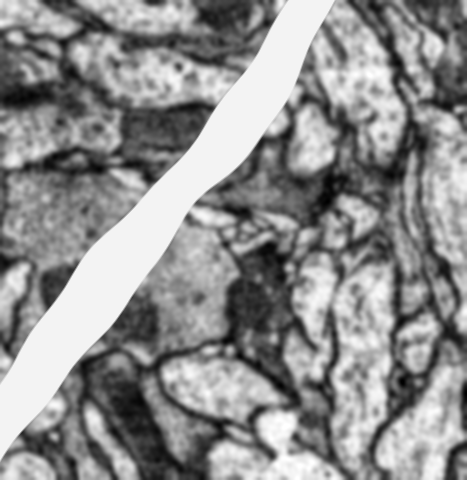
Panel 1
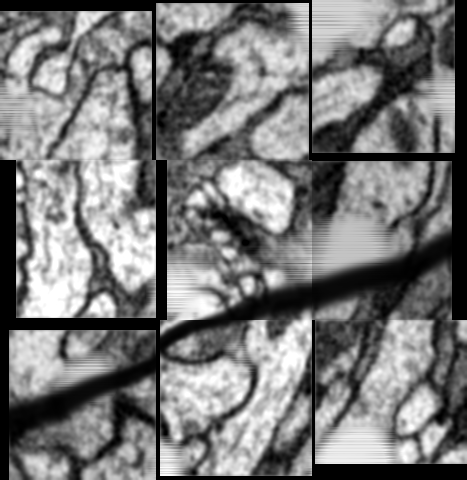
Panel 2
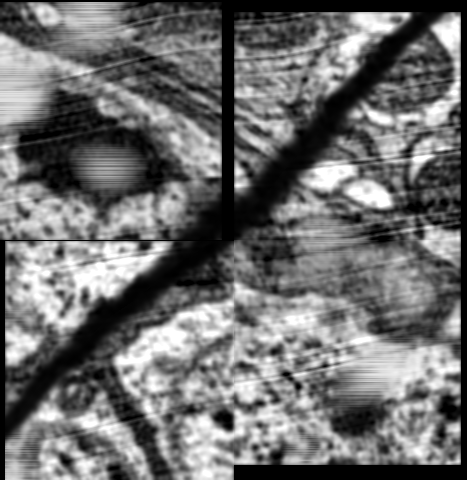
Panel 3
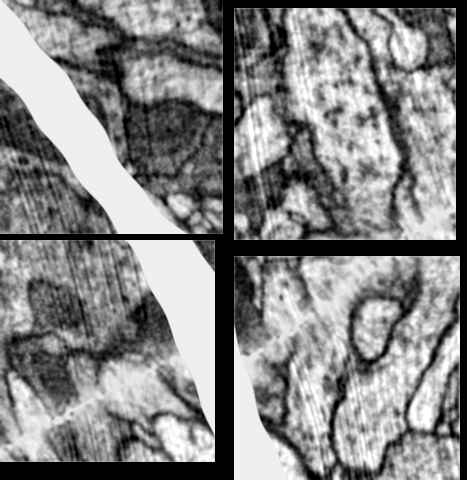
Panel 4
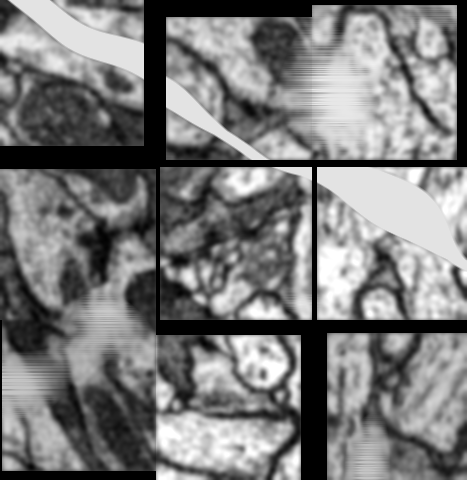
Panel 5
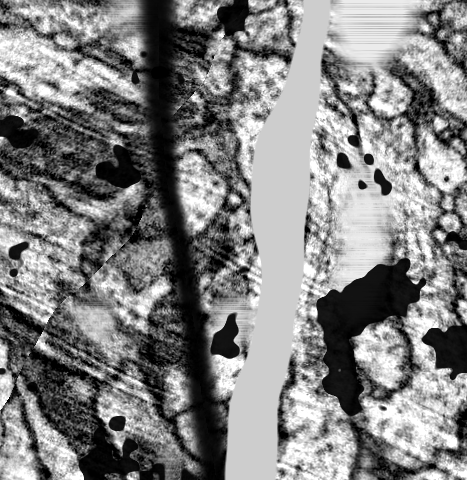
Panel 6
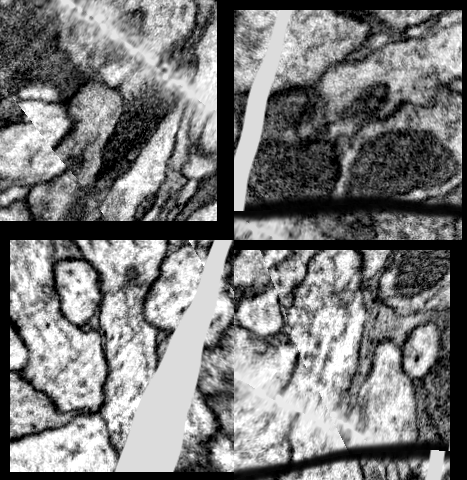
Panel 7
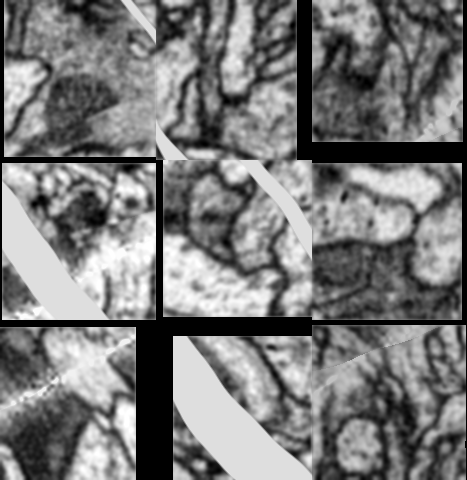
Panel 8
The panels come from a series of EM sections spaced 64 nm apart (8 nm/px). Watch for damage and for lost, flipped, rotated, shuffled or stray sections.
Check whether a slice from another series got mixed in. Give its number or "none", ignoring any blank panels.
3

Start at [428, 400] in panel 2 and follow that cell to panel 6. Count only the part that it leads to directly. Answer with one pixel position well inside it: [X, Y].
[16, 468]

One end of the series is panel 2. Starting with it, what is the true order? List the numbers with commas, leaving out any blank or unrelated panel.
2, 5, 6, 7, 4, 1, 8

